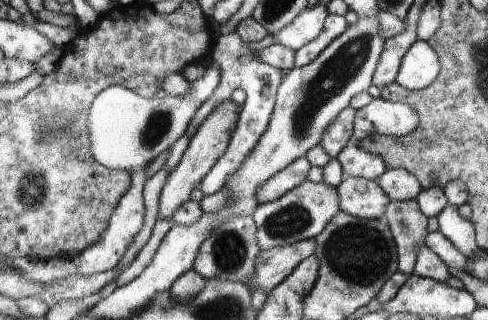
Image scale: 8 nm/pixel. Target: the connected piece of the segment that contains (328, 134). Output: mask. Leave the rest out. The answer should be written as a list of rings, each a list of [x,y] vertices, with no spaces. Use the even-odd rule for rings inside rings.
[[[351,106],[338,116],[338,119],[325,131],[321,144],[331,158],[337,158],[349,144],[354,133],[354,120],[357,110]]]

